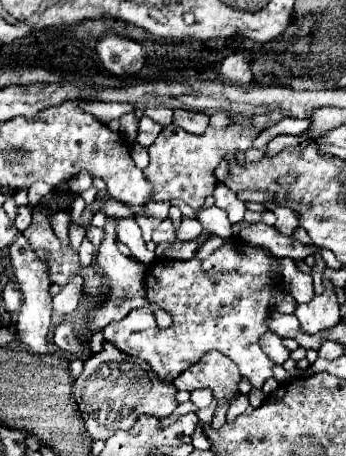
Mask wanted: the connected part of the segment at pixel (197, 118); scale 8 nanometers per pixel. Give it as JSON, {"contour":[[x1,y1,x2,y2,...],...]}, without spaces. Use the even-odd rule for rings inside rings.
{"contour":[[175,110,173,124,191,132,191,134,203,134,209,126,209,114,205,112,191,112,191,110]]}

